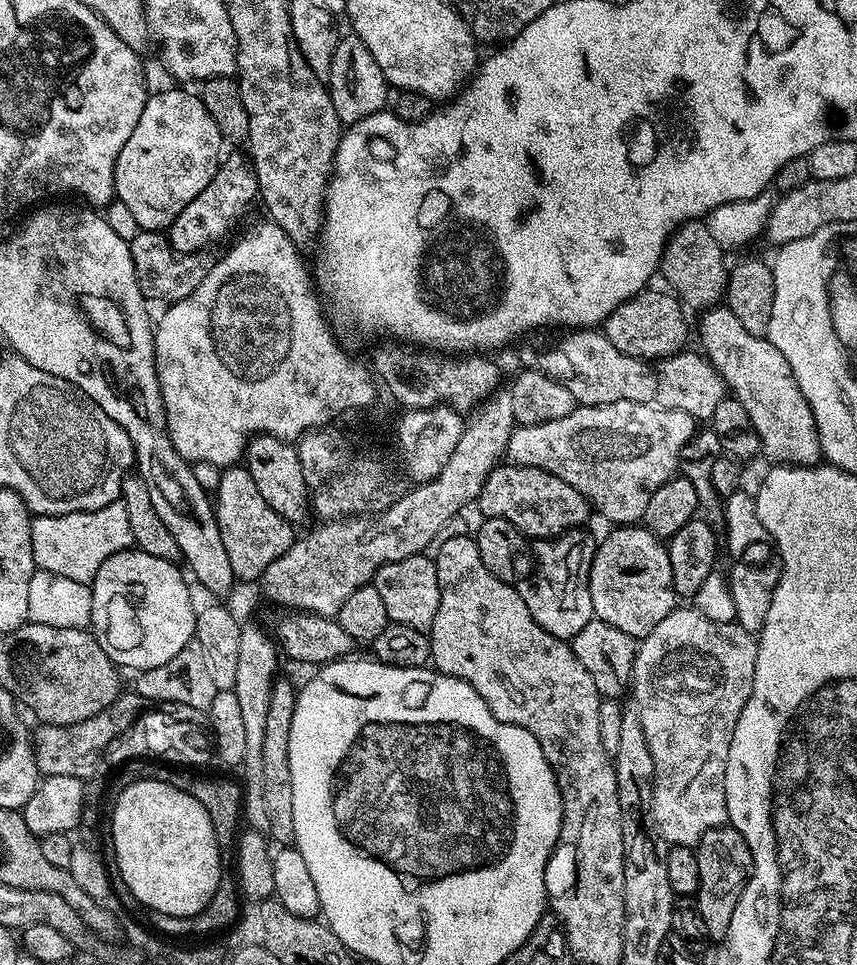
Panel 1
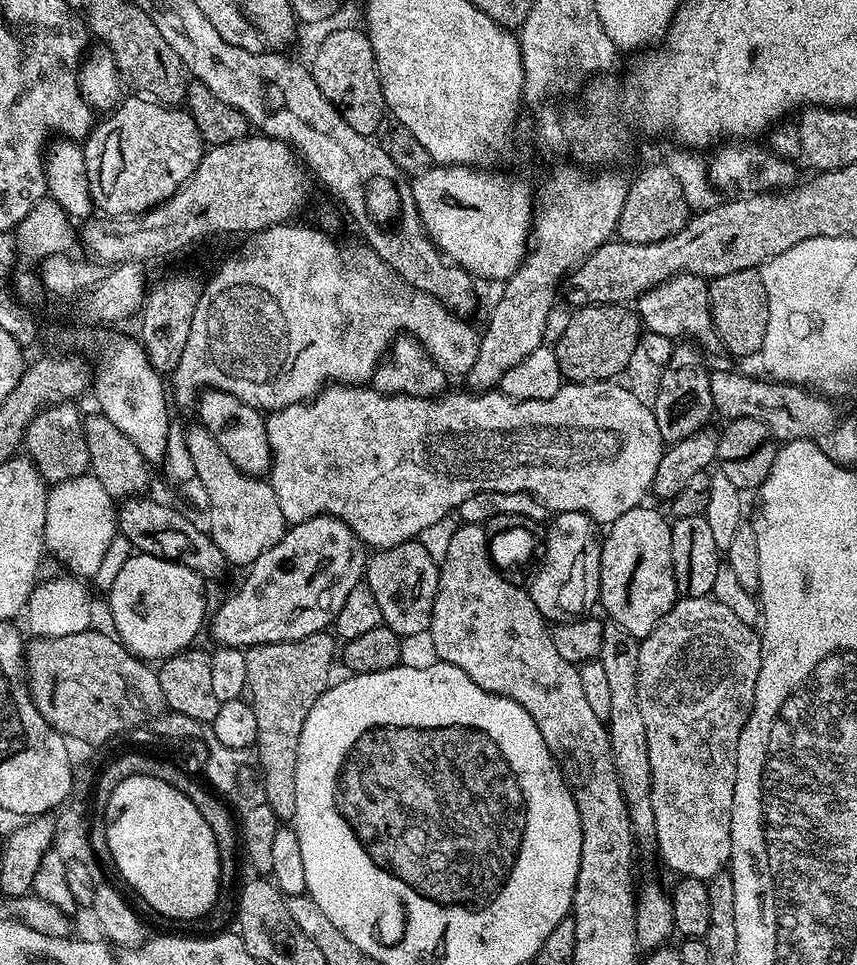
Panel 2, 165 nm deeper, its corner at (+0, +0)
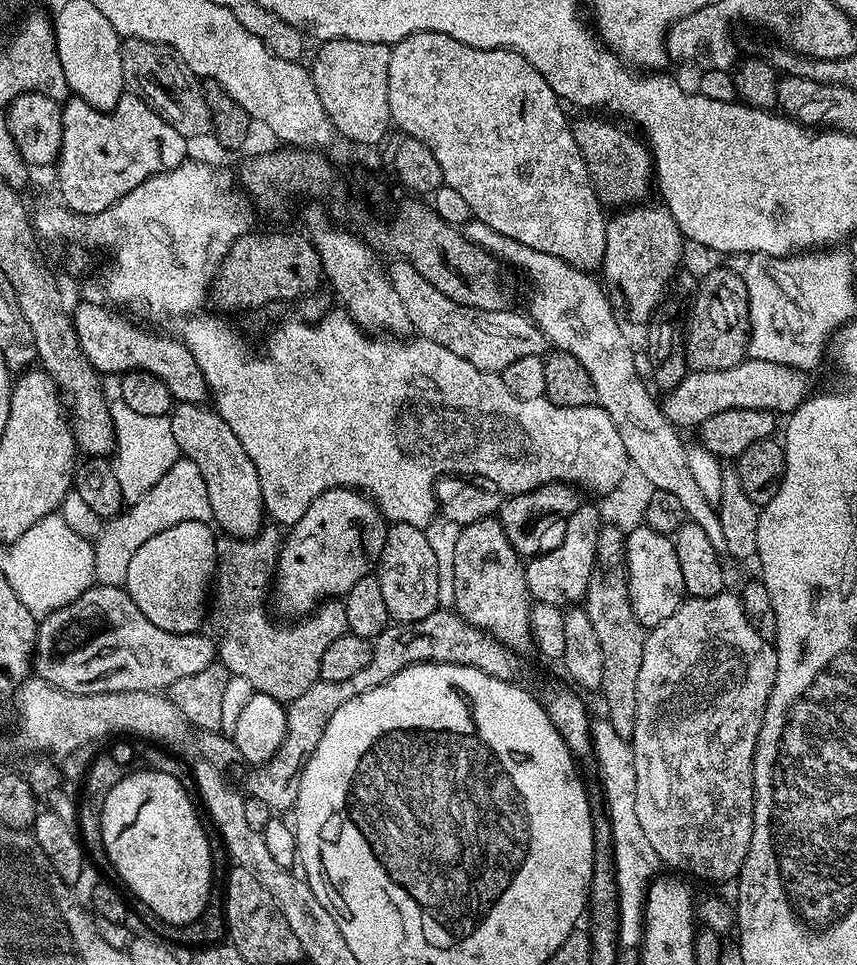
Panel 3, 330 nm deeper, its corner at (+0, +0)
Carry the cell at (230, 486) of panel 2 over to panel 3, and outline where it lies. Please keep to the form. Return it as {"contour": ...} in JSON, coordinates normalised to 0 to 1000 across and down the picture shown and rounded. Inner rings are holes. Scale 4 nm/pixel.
{"contour":[[[207,418],[196,435],[210,473],[226,479],[240,498],[240,512],[245,516],[251,546],[268,555],[300,555],[310,543],[306,499],[301,495],[301,487],[296,487],[296,479],[292,479],[292,470],[282,466],[282,458],[278,458],[273,446],[264,441],[251,425],[238,419]]]}

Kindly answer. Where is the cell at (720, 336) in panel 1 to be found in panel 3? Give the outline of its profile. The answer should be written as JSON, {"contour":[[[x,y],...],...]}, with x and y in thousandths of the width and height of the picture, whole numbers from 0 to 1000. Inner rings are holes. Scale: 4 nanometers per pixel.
{"contour":[[[748,209],[728,213],[708,225],[707,263],[702,275],[702,297],[720,328],[748,337],[761,332],[769,320],[776,306],[774,303],[778,298],[781,302],[800,256],[798,244],[782,218],[774,213],[760,216],[758,212]]]}

